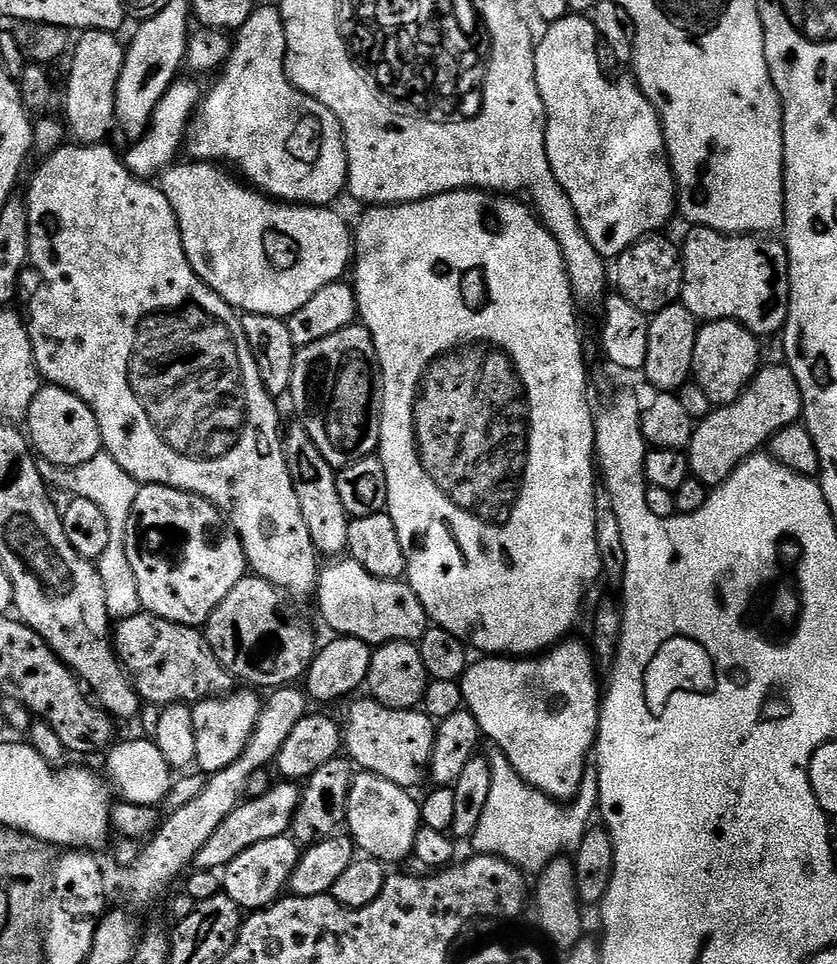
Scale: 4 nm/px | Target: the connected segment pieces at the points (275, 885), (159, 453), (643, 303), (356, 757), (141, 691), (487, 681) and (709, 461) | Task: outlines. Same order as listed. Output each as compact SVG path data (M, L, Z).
M288 834L258 842L258 846L250 846L250 850L242 850L242 854L238 854L238 858L231 860L227 868L223 869L223 895L229 896L241 910L270 907L285 895L292 879L292 871L298 866L301 855L301 845Z
M65 143L45 159L48 161L33 174L32 185L28 188L28 259L31 267L36 267L37 274L44 279L44 285L37 290L36 297L28 308L28 316L26 312L28 337L34 350L36 368L48 384L57 384L60 388L73 392L90 406L98 422L103 451L112 456L114 462L118 462L118 466L126 470L126 474L133 476L137 484L170 486L174 490L206 498L223 514L228 525L238 534L248 559L249 569L255 575L261 576L289 597L311 597L316 590L321 565L316 564L318 553L310 538L310 530L306 530L306 518L302 518L298 494L294 494L294 486L290 482L290 470L284 457L282 428L280 432L280 412L276 409L277 401L264 389L258 366L254 362L254 354L240 325L241 317L237 309L229 306L217 292L203 284L190 266L186 250L182 246L178 218L164 191L155 183L135 176L128 169L121 153L119 156L114 149L108 147L107 143Z
M653 234L633 248L627 248L614 260L615 291L630 305L647 314L661 312L677 303L684 290L684 257L681 249L662 237Z
M365 698L365 700L353 702L352 709L348 712L348 724L346 720L346 727L342 732L342 744L357 769L372 772L386 782L394 782L394 786L416 790L416 787L423 780L426 780L426 773L432 763L432 756L436 753L437 727L437 721L431 720L422 710L411 708L394 710L386 707L385 704L377 704L371 698Z
M143 610L136 616L123 617L115 625L114 647L144 704L195 706L201 700L213 699L217 695L216 683L226 676L199 627L172 624Z
M565 639L563 642L557 644L555 648L537 655L535 658L480 658L477 664L476 661L469 663L468 669L464 671L463 676L458 681L462 694L464 695L464 703L467 711L474 714L481 733L487 739L489 736L500 747L497 749L510 762L510 766L514 766L514 770L527 784L534 786L538 791L546 794L552 800L561 802L571 802L580 793L585 771L590 764L589 757L593 755L596 746L596 735L600 729L600 706L602 703L602 684L601 681L600 684L596 681L597 669L594 667L592 649L587 643L579 644L578 641L572 639Z
M783 363L773 368L761 367L744 393L732 404L717 407L704 420L695 425L692 440L688 443L686 455L691 475L709 486L719 486L727 480L728 475L749 456L757 455L771 440L772 435L786 426L797 423L804 410L802 394L794 374Z

